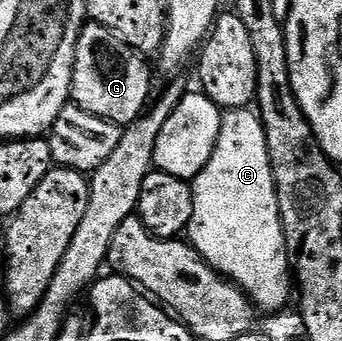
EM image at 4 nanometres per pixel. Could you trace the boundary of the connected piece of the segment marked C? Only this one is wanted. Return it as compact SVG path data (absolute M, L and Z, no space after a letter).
M251 108L229 109L221 116L218 143L206 167L191 182L194 215L186 230L192 248L222 277L233 281L257 310L276 313L294 293L294 277L290 272L288 248L284 245L284 228L280 222L276 184L264 134L264 124Z

